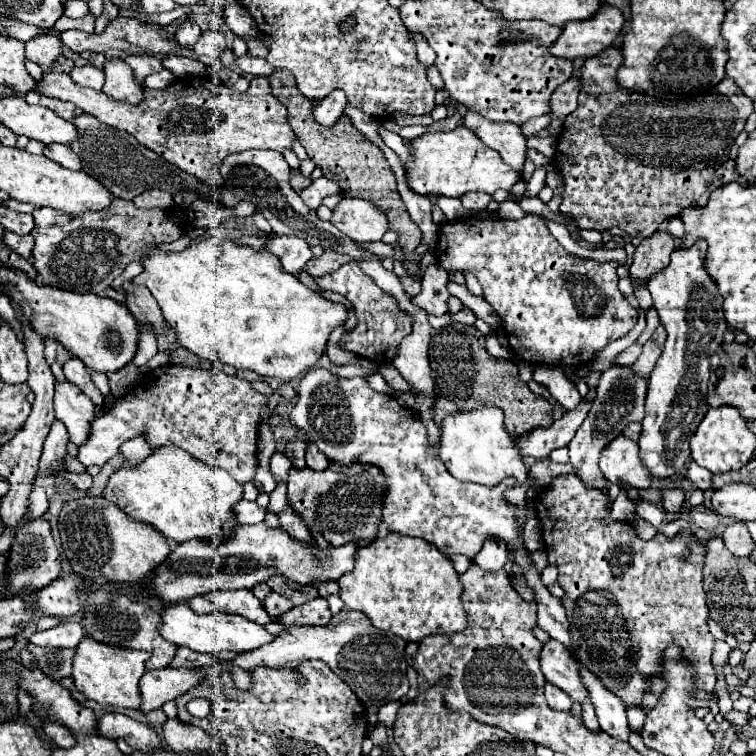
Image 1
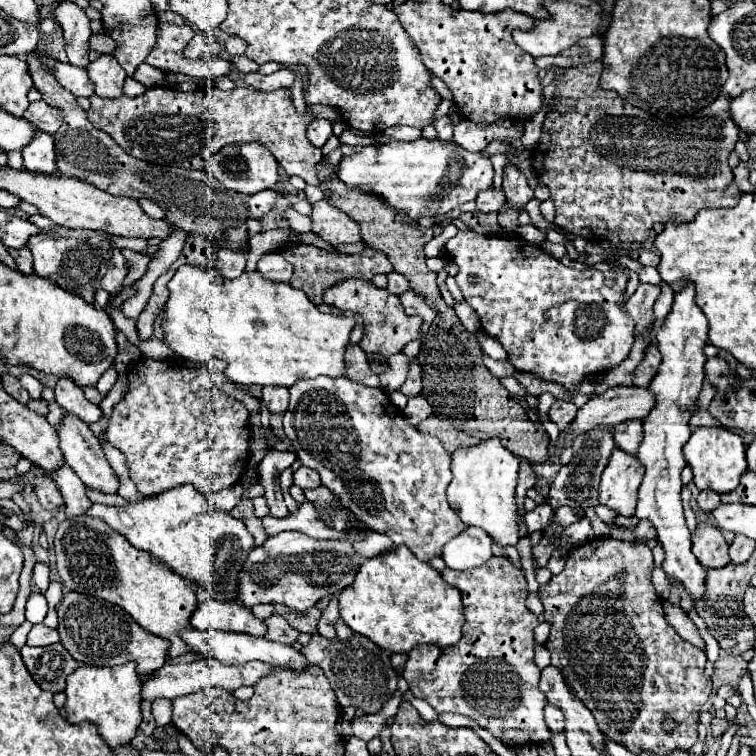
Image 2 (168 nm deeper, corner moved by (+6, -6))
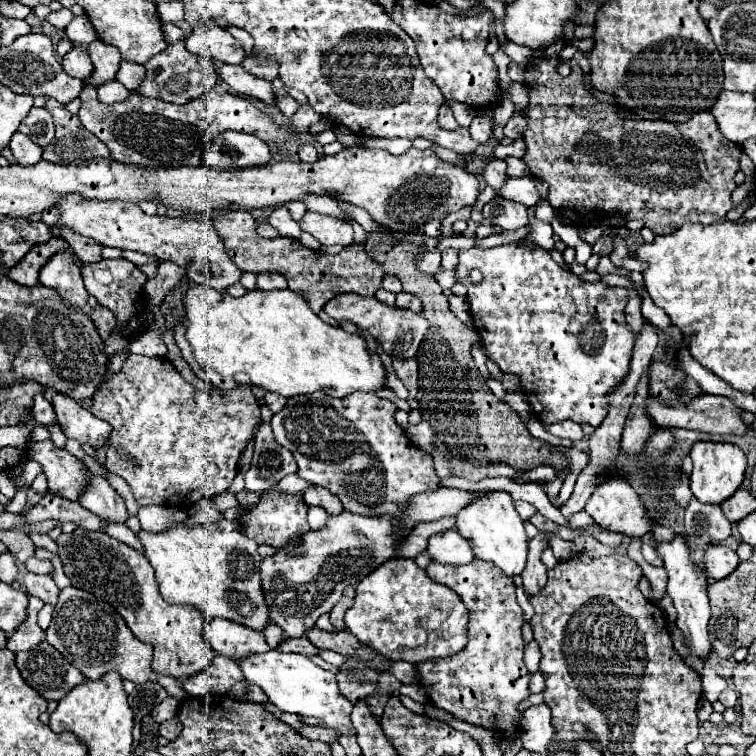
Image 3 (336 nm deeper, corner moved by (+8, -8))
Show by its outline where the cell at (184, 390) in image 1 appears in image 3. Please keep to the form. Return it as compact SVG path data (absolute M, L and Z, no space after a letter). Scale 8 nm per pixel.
M130 355L122 369L112 373L92 395L90 411L108 421L114 429L106 449L106 469L122 477L140 507L174 505L190 509L204 499L212 499L228 491L238 473L238 459L254 437L254 427L260 423L260 405L252 395L250 385L240 385L232 391L200 391L192 387L164 357Z

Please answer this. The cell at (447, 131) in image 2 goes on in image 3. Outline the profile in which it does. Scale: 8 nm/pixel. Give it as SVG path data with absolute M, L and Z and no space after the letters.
M444 103L440 107L440 111L438 111L438 123L440 123L442 129L456 129L458 127L458 123L456 123L456 119L454 119L452 109L448 107L448 103Z

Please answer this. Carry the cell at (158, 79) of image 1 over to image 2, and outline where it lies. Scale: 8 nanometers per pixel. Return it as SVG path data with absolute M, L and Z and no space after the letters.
M128 77L126 79L126 83L124 83L124 95L130 95L130 97L138 97L138 95L142 95L146 91L146 87L142 85L142 83L138 83L136 79L132 79L132 77Z

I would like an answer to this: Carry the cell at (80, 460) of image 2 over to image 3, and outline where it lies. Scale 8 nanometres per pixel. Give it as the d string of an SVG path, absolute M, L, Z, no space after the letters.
M90 475L90 485L80 495L80 505L104 521L126 523L128 511L122 497L98 475Z

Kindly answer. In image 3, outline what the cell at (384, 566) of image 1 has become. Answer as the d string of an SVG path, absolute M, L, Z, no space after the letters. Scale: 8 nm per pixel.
M390 559L366 575L358 587L354 605L344 615L346 629L362 643L392 661L422 663L452 657L468 643L468 609L460 597L432 581L414 559Z

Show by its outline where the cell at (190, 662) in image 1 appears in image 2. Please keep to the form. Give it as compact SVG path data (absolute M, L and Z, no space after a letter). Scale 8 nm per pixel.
M78 515L64 519L56 531L56 569L62 585L70 591L88 593L120 605L124 611L138 619L138 623L154 635L170 639L170 657L188 653L188 645L178 637L182 627L190 627L190 615L194 613L198 599L188 581L174 575L164 563L154 563L146 551L138 551L132 543L126 543L118 531L110 529L102 519Z

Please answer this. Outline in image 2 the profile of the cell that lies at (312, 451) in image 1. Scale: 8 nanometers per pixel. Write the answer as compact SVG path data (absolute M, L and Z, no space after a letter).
M300 467L294 471L294 483L302 489L314 489L322 485L318 479L318 471L310 471L308 467Z

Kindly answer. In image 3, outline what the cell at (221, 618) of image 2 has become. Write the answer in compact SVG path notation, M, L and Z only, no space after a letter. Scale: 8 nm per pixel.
M212 619L208 623L206 641L212 647L214 653L220 653L228 659L244 659L248 655L270 651L270 645L266 643L264 635L260 631L246 629L244 625L224 621L224 619Z

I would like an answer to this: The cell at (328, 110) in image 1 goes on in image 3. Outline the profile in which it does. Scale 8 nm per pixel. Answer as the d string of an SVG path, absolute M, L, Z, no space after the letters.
M304 143L304 145L300 147L300 151L298 151L298 157L300 157L300 161L304 161L304 163L314 163L314 161L318 159L318 149L316 149L314 145L310 145L310 143Z

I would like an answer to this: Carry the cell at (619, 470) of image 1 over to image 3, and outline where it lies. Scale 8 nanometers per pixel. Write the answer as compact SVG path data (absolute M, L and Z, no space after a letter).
M618 475L608 479L606 483L598 485L592 493L592 497L586 503L586 513L594 519L594 523L598 523L602 529L606 531L616 531L616 533L624 533L626 537L632 539L640 539L644 537L648 531L652 531L652 521L646 515L646 507L640 499L640 495L632 489L632 485L626 479L620 479Z

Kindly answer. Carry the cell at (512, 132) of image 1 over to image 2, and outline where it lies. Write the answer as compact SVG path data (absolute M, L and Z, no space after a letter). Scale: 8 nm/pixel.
M506 165L504 167L502 187L504 187L504 193L506 193L506 201L512 207L524 207L534 197L526 175L516 165Z

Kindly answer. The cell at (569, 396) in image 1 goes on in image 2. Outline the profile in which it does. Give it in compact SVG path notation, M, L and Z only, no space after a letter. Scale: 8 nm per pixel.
M556 401L554 405L552 405L552 409L550 409L550 419L560 427L560 429L564 429L574 417L576 417L576 405L574 403L568 403L568 401Z

